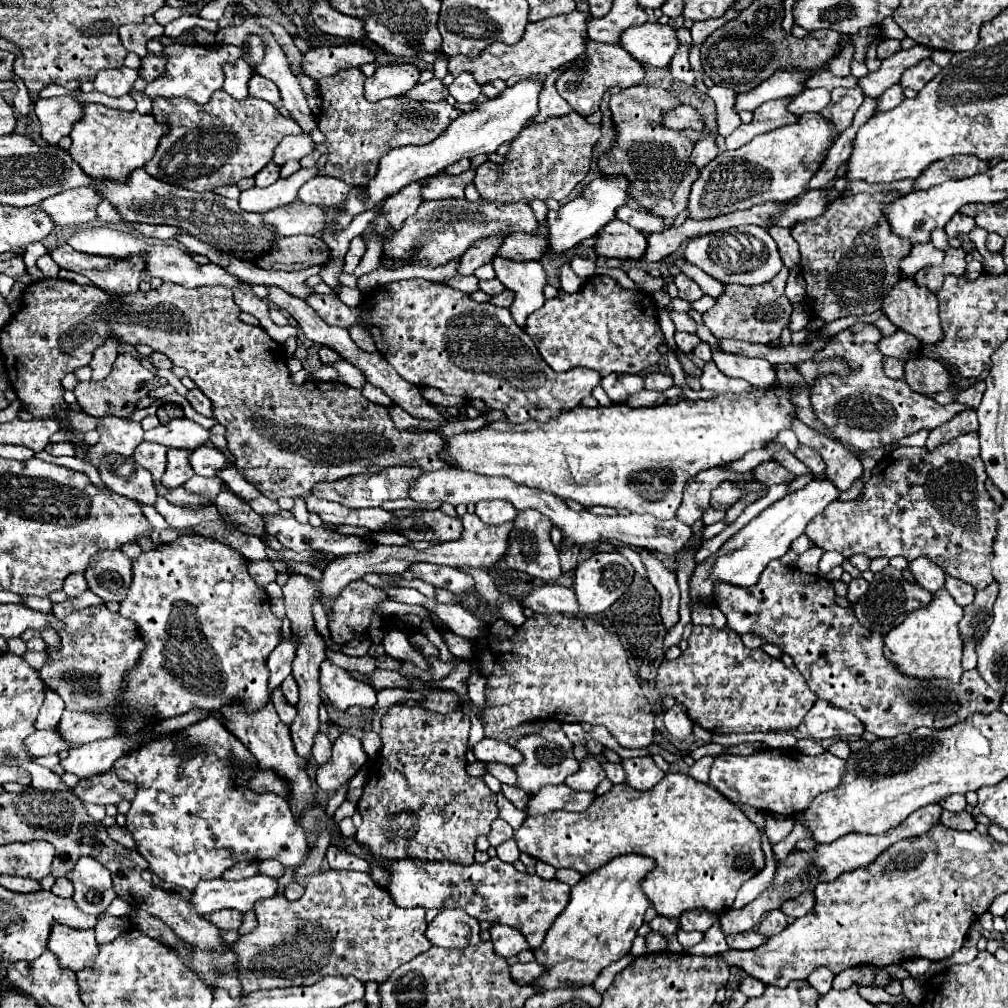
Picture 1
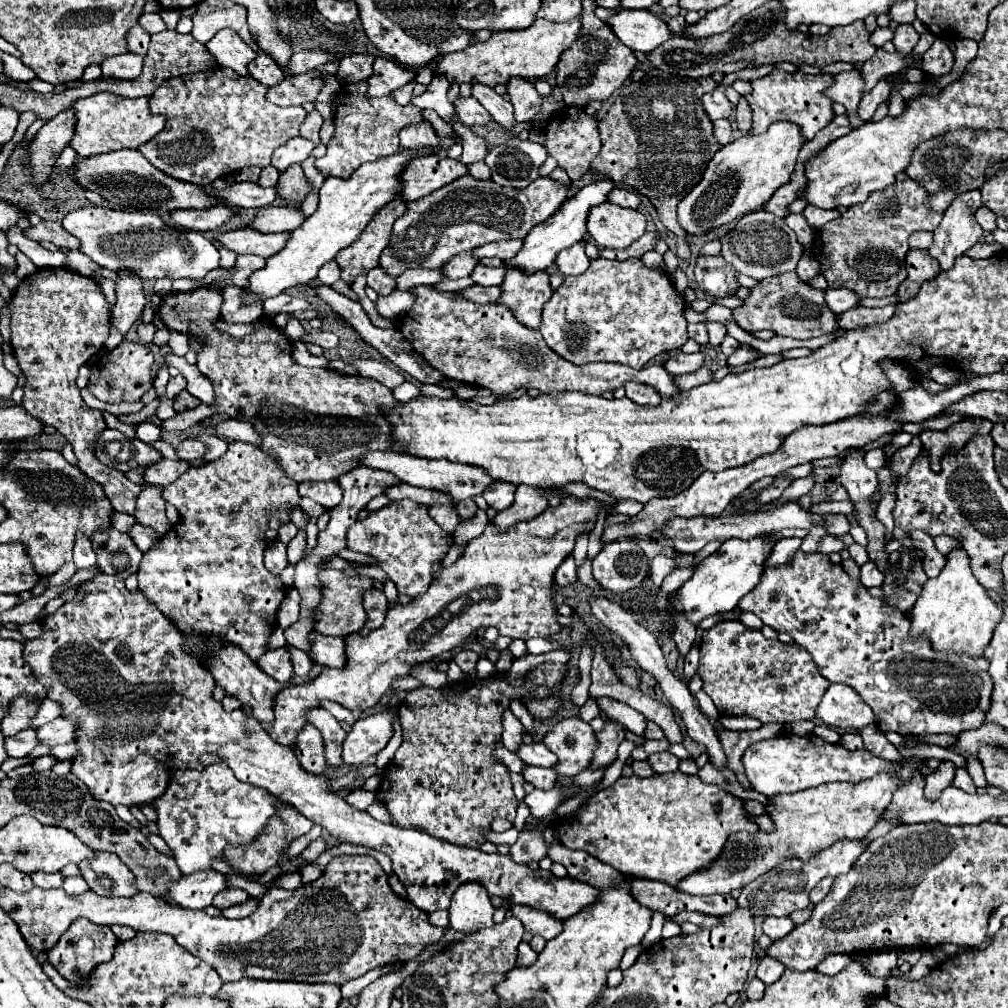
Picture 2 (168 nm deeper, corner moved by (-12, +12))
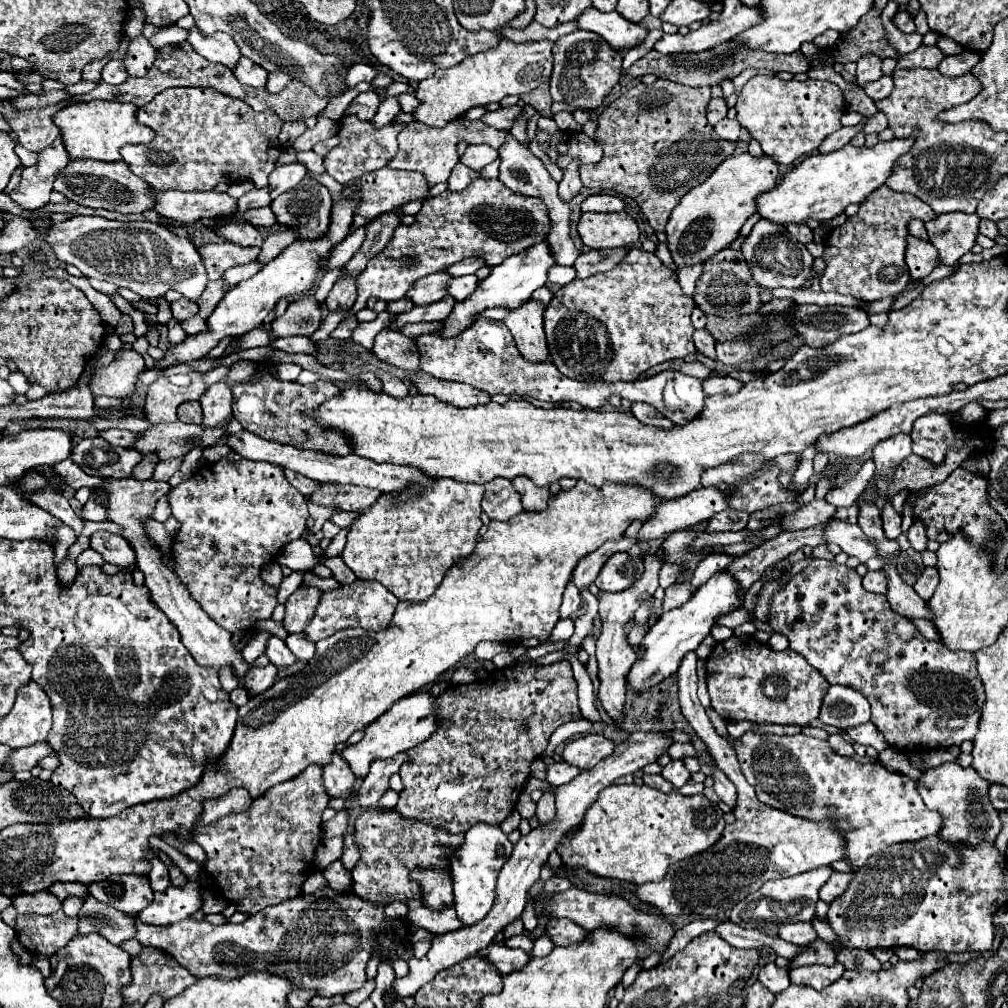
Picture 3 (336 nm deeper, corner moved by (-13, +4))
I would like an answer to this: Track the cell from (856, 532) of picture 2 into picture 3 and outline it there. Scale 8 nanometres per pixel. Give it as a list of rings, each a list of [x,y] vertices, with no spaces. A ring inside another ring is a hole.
[[[872,459],[866,461],[861,470],[843,486],[835,486],[833,490],[829,490],[829,494],[825,496],[825,500],[833,506],[851,506],[867,487],[868,480],[875,473],[875,464]]]

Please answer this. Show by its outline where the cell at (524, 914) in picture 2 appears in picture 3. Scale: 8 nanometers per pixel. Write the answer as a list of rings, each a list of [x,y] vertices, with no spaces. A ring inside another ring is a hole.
[[[551,918],[549,926],[547,926],[547,934],[557,946],[571,946],[577,942],[585,942],[589,932],[581,926],[577,926],[573,920]]]

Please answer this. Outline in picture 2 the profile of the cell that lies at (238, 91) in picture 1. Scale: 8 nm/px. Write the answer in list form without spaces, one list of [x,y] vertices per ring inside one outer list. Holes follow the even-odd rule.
[[[230,28],[220,30],[206,44],[206,48],[212,52],[212,56],[220,66],[232,68],[236,74],[242,74],[242,76],[248,76],[248,62],[252,62],[252,58],[258,56],[248,44],[242,42],[240,34],[236,34]]]

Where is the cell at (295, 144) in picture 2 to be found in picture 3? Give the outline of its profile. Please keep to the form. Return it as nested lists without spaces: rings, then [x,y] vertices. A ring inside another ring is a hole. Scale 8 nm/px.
[[[299,162],[279,166],[269,174],[269,194],[271,200],[275,200],[279,194],[295,188],[305,178],[305,166]]]

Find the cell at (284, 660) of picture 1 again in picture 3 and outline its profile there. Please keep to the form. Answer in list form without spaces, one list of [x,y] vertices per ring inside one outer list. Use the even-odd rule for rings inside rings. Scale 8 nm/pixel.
[[[269,664],[265,668],[251,668],[249,674],[245,674],[245,686],[249,686],[249,696],[253,694],[261,694],[267,688],[271,688],[277,680],[277,666]]]

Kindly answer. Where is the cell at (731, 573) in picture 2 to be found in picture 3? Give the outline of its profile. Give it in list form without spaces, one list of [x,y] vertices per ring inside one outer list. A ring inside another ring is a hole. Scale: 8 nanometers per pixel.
[[[721,570],[717,572],[709,582],[705,582],[687,604],[683,604],[677,610],[665,612],[645,634],[645,638],[641,640],[641,648],[643,652],[637,654],[637,662],[633,664],[633,668],[627,674],[627,684],[635,690],[635,692],[647,692],[653,686],[657,686],[659,682],[663,682],[665,678],[673,676],[677,672],[677,666],[681,664],[681,658],[687,652],[697,650],[697,646],[703,642],[705,636],[709,636],[713,620],[721,614],[727,614],[731,610],[735,610],[741,602],[739,598],[739,584],[735,582],[735,578]]]

